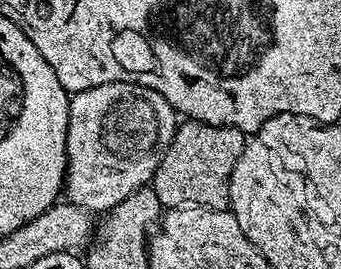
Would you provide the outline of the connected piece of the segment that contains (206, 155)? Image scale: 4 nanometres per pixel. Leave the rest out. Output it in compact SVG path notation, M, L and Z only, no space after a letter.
M190 120L180 121L165 156L161 156L161 164L153 179L153 189L160 207L208 206L210 210L228 209L233 168L247 139L248 135L237 128L210 126Z

